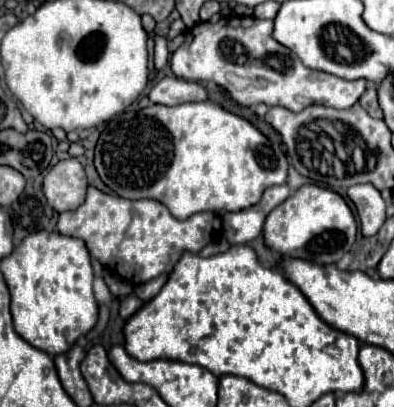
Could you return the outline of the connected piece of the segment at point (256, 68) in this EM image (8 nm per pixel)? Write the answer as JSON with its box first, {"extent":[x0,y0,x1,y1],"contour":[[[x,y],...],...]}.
{"extent":[170,16,366,112],"contour":[[[226,16],[216,24],[196,24],[186,32],[184,44],[172,54],[170,66],[178,78],[216,82],[242,106],[268,104],[284,106],[292,112],[300,112],[310,104],[350,108],[366,90],[366,80],[342,80],[334,74],[306,68],[292,50],[272,38],[272,20],[258,20],[254,16]]]}

